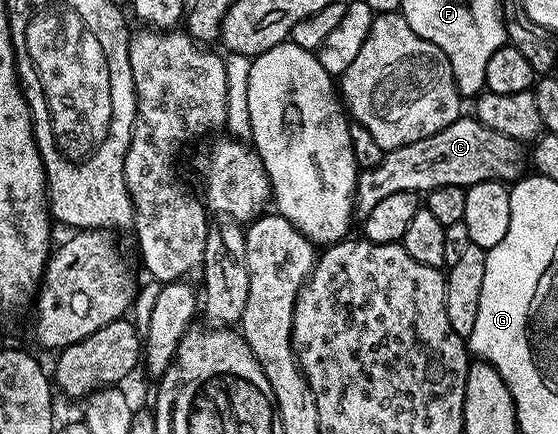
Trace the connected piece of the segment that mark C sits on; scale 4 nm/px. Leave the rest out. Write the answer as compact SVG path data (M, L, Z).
M460 117L445 125L445 129L433 133L433 137L386 152L381 165L373 165L368 171L360 170L355 180L354 214L359 217L368 215L383 198L389 197L389 193L426 193L441 185L468 188L491 180L514 184L524 178L526 167L529 167L529 155L523 152L523 147L520 140L497 133L497 129L489 129L480 119Z

